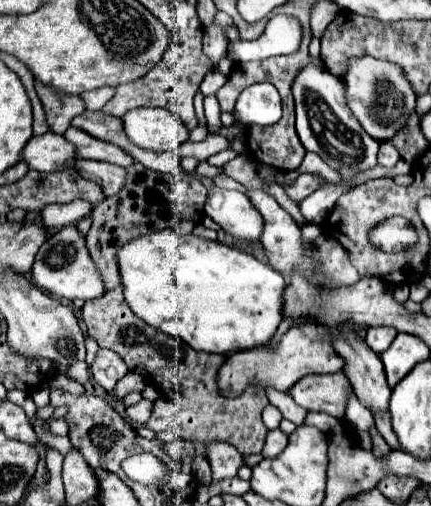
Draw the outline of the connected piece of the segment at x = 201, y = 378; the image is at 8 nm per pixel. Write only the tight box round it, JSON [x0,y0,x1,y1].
[83,287,269,455]

